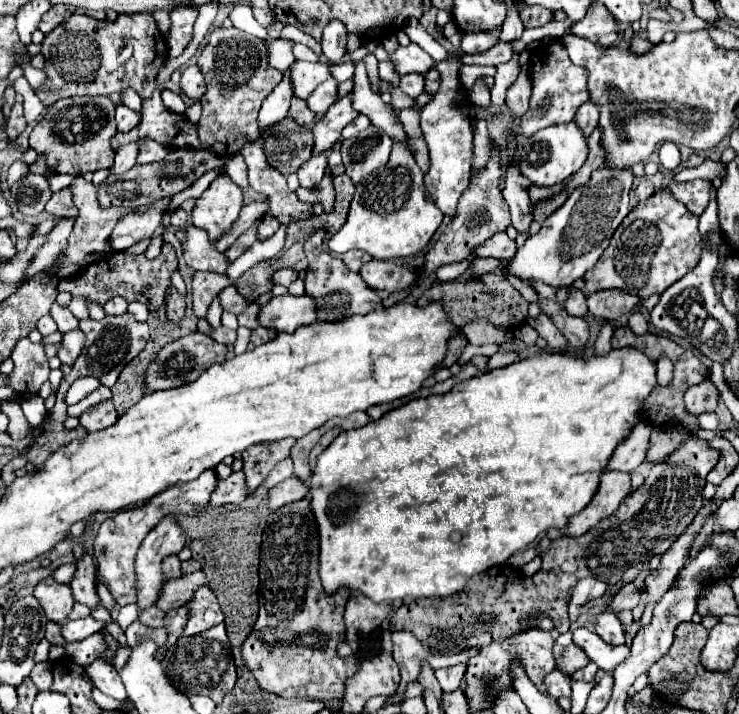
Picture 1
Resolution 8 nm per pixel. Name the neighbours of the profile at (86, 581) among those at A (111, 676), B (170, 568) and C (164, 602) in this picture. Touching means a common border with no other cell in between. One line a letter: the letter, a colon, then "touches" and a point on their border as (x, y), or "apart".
A: apart
B: apart
C: apart

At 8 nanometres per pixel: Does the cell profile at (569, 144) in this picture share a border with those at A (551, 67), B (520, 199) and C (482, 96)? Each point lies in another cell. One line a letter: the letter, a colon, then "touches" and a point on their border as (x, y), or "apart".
A: touches (548, 126)
B: touches (523, 175)
C: apart

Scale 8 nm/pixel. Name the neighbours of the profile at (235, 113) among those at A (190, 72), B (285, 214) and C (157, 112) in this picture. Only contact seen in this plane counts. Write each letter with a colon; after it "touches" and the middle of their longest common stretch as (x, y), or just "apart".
A: touches (204, 80)
B: touches (247, 143)
C: touches (198, 137)

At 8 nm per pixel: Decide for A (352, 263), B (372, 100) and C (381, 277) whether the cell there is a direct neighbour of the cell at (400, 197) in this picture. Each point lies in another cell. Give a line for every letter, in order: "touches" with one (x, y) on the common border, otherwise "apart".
A: touches (359, 250)
B: touches (402, 145)
C: touches (386, 259)

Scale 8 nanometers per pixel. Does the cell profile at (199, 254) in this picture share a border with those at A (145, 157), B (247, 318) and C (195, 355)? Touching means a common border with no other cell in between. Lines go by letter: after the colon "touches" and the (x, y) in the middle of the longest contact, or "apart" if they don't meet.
A: apart
B: apart
C: apart

